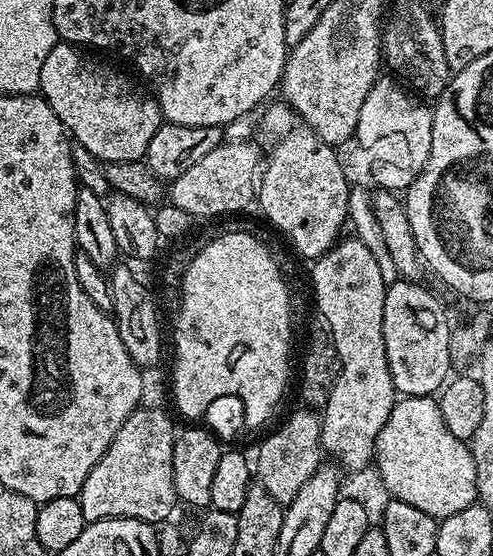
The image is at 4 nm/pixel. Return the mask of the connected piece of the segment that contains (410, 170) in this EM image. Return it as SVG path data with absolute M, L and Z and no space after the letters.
M379 77L364 98L363 106L356 123L355 141L360 149L375 163L369 169L378 188L386 191L402 192L408 190L415 177L424 169L430 156L433 140L433 113L430 106L416 94L405 88L394 78Z

